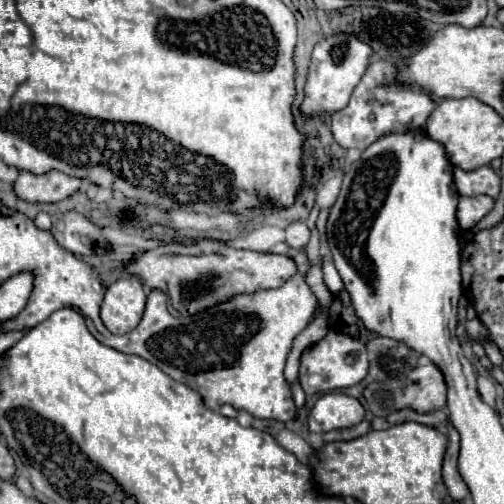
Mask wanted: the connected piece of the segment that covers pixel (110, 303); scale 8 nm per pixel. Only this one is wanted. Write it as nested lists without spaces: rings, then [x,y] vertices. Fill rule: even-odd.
[[[122,277],[106,289],[102,301],[102,321],[114,335],[132,331],[144,313],[146,291],[136,277]]]

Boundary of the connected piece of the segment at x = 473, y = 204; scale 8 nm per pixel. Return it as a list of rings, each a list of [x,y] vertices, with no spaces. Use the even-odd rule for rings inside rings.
[[[488,195],[460,197],[458,203],[458,223],[462,229],[472,229],[482,217],[486,217],[494,207],[494,199]]]

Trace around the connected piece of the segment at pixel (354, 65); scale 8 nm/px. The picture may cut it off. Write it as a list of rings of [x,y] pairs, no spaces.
[[[334,33],[330,37],[324,37],[316,43],[312,53],[312,63],[308,71],[308,83],[306,83],[306,97],[302,103],[304,113],[334,113],[348,105],[348,99],[354,91],[354,87],[360,83],[362,75],[366,73],[372,57],[372,47],[368,43],[360,41],[358,35],[348,33]]]

